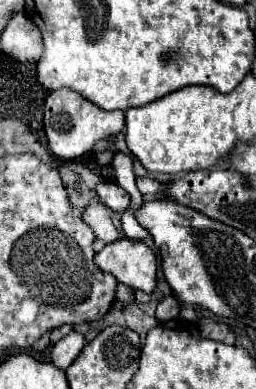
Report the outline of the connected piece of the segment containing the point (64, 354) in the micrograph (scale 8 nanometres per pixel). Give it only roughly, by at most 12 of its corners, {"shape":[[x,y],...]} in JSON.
{"shape":[[70,332],[52,346],[52,362],[66,370],[86,344]]}

